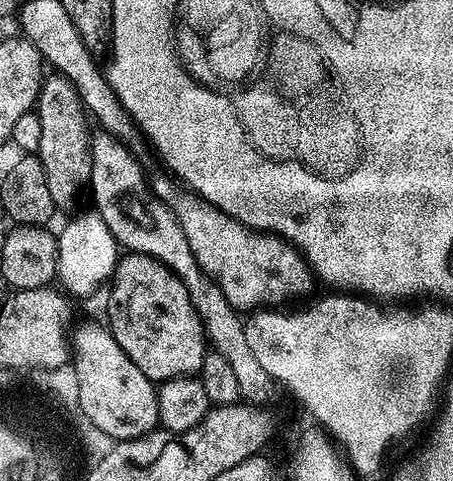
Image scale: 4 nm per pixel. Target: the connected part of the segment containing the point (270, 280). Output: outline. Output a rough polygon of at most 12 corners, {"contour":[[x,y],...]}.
{"contour":[[170,177],[152,179],[202,272],[238,312],[289,294],[307,263]]}

